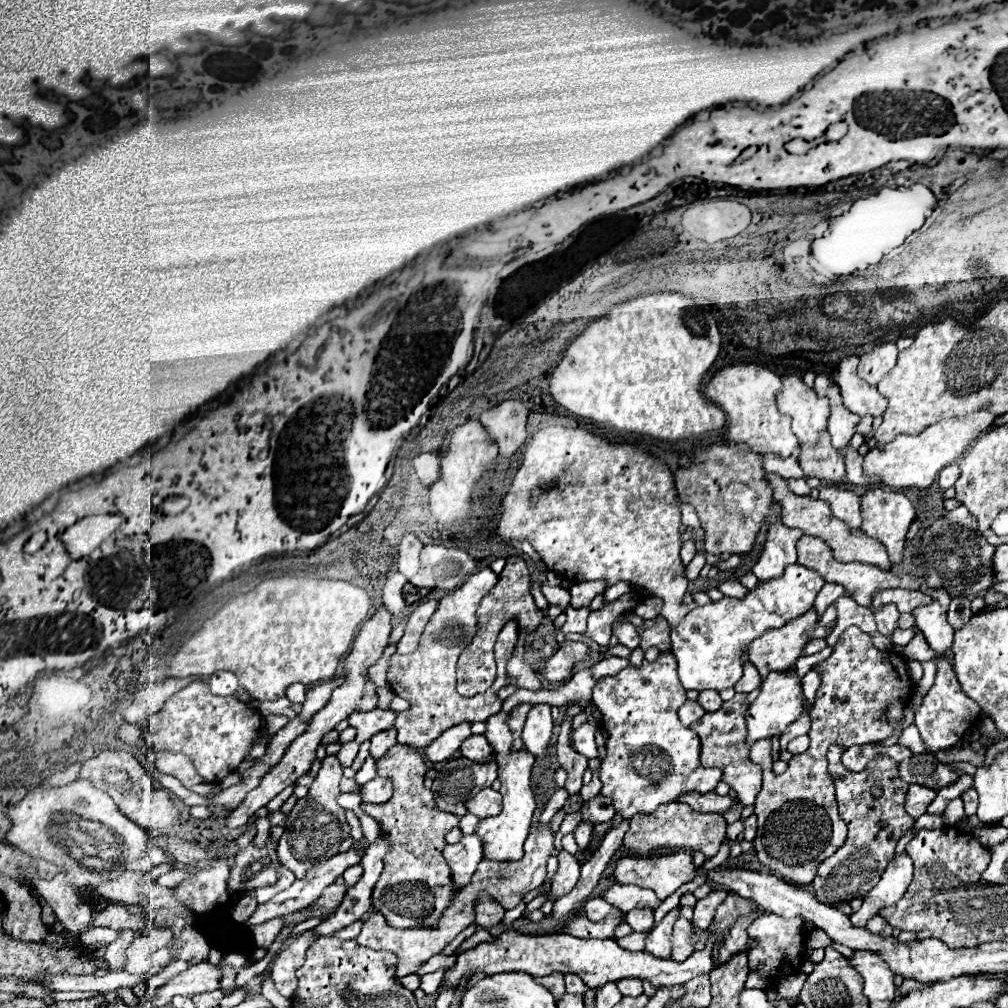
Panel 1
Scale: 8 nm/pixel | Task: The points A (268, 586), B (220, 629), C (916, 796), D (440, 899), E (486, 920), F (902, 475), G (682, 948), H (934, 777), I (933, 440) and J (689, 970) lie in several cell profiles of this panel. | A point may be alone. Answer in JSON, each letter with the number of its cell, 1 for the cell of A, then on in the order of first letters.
{"A":1,"B":1,"C":2,"D":3,"E":4,"F":5,"G":6,"H":7,"I":5,"J":8}

